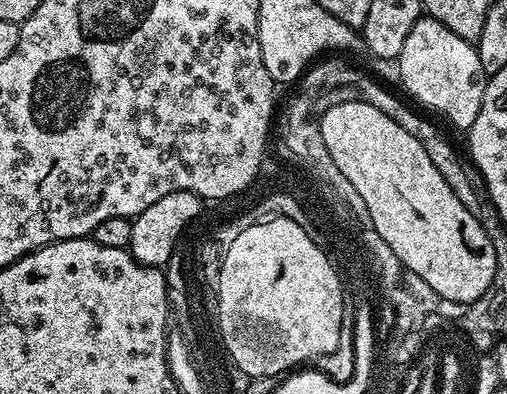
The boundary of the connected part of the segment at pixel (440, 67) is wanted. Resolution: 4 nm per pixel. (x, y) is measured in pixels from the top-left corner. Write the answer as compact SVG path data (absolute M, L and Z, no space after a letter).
M421 17L414 29L410 29L406 45L402 45L398 66L405 89L422 106L445 115L461 129L474 125L474 117L478 117L478 109L482 109L482 97L489 81L489 76L482 69L475 43L458 37L458 33L450 33L450 29L438 21Z

